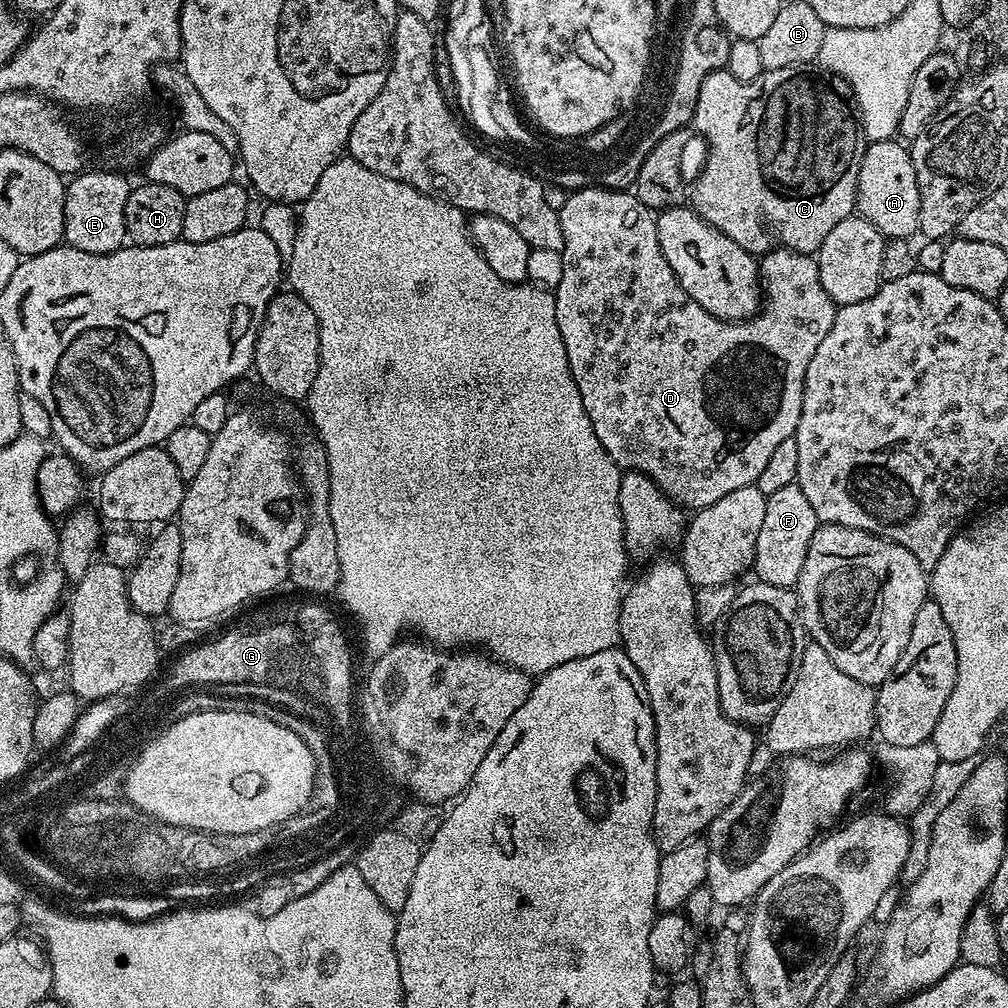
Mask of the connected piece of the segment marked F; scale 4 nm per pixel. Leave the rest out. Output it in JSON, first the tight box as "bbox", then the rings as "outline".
{"bbox":[755,483,818,589],"outline":[[[795,483],[782,486],[782,490],[768,496],[766,515],[762,521],[762,530],[758,530],[756,543],[755,579],[762,584],[795,589],[802,574],[802,562],[806,562],[806,550],[810,538],[814,538],[818,521],[806,494],[802,494],[800,485]]]}

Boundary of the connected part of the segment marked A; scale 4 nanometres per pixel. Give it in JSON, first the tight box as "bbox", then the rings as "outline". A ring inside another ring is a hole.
{"bbox":[856,139,920,240],"outline":[[[899,139],[874,140],[864,149],[864,157],[858,170],[856,187],[856,212],[870,226],[874,226],[885,238],[902,240],[917,235],[920,223],[918,210],[918,178],[914,174],[912,153],[899,144]]]}

